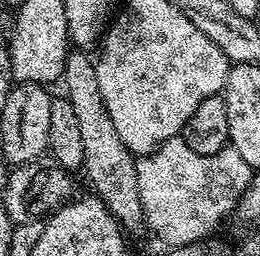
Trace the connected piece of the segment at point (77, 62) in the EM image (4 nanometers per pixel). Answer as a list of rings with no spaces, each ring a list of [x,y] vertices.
[[[71,50],[66,57],[61,86],[66,86],[65,98],[72,101],[72,109],[80,124],[80,137],[84,144],[84,172],[98,198],[106,203],[106,207],[116,216],[127,232],[143,230],[144,216],[140,189],[138,188],[138,165],[135,156],[120,141],[120,133],[116,133],[116,125],[112,125],[112,117],[104,109],[104,97],[100,97],[100,81],[96,81],[95,60],[90,59],[85,50]]]

